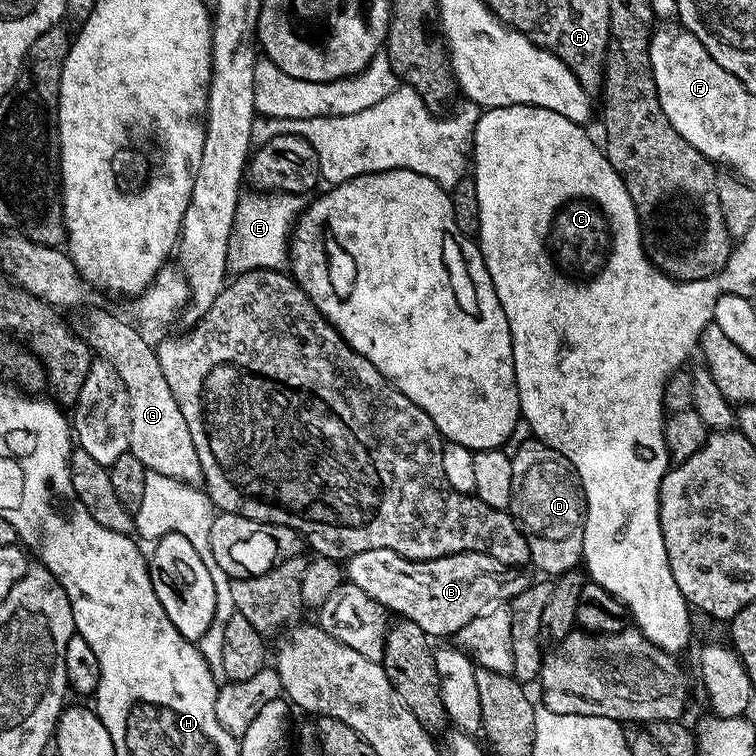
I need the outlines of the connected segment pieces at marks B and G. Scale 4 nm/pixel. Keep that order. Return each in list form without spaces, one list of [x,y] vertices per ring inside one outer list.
[[[366,550],[346,561],[348,584],[365,592],[389,613],[414,622],[429,638],[455,637],[466,622],[511,601],[527,588],[529,577],[515,576],[511,567],[481,552],[459,552],[433,560],[408,560],[394,550]]]
[[[96,310],[85,311],[74,331],[99,359],[113,368],[122,378],[122,386],[126,386],[126,394],[130,402],[130,434],[126,437],[126,448],[131,459],[142,462],[149,473],[156,473],[166,478],[178,480],[183,484],[199,485],[204,478],[204,471],[198,462],[198,450],[194,450],[194,442],[190,438],[190,426],[186,426],[186,418],[182,418],[182,410],[178,410],[178,402],[174,402],[174,394],[162,368],[156,358],[156,349],[142,333],[131,328],[110,312]]]

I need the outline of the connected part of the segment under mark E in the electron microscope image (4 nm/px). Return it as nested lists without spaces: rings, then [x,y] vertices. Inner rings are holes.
[[[251,191],[241,195],[235,210],[226,264],[227,271],[234,276],[250,272],[253,268],[283,269],[290,260],[293,227],[306,207],[305,197],[300,194]]]

